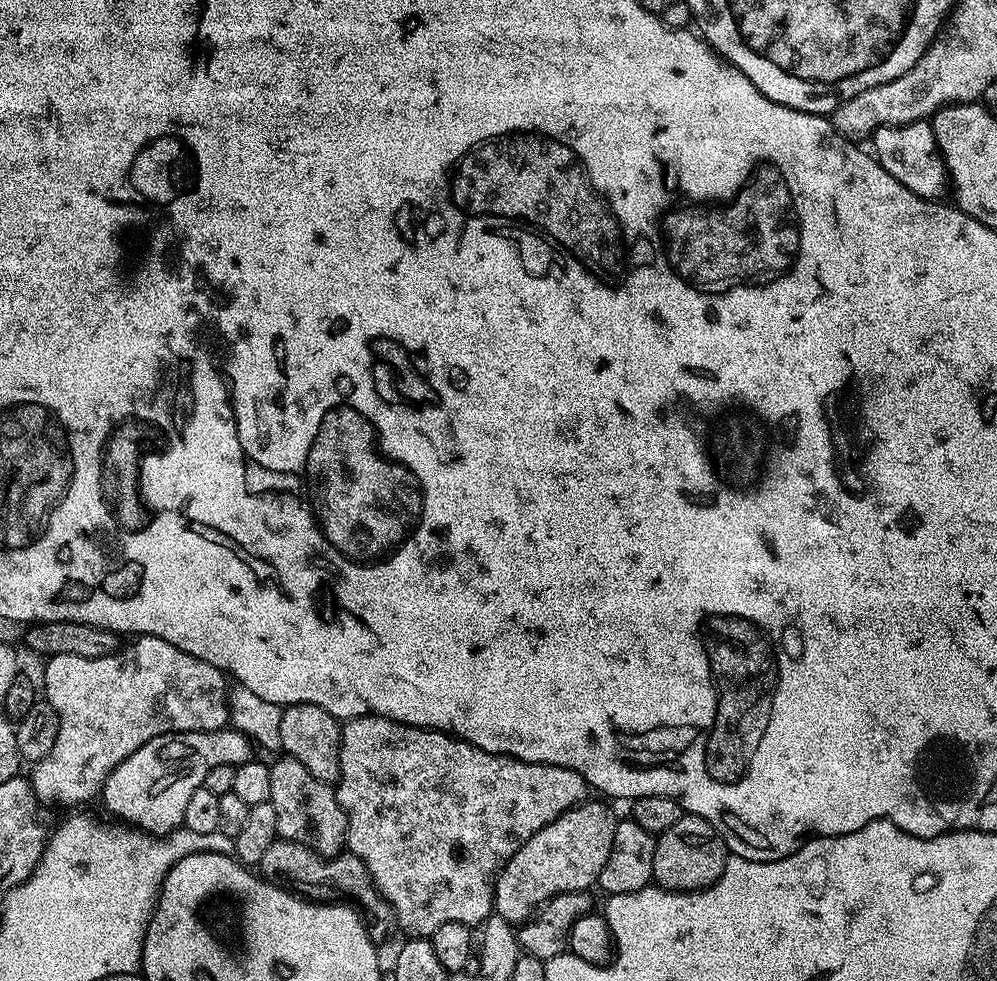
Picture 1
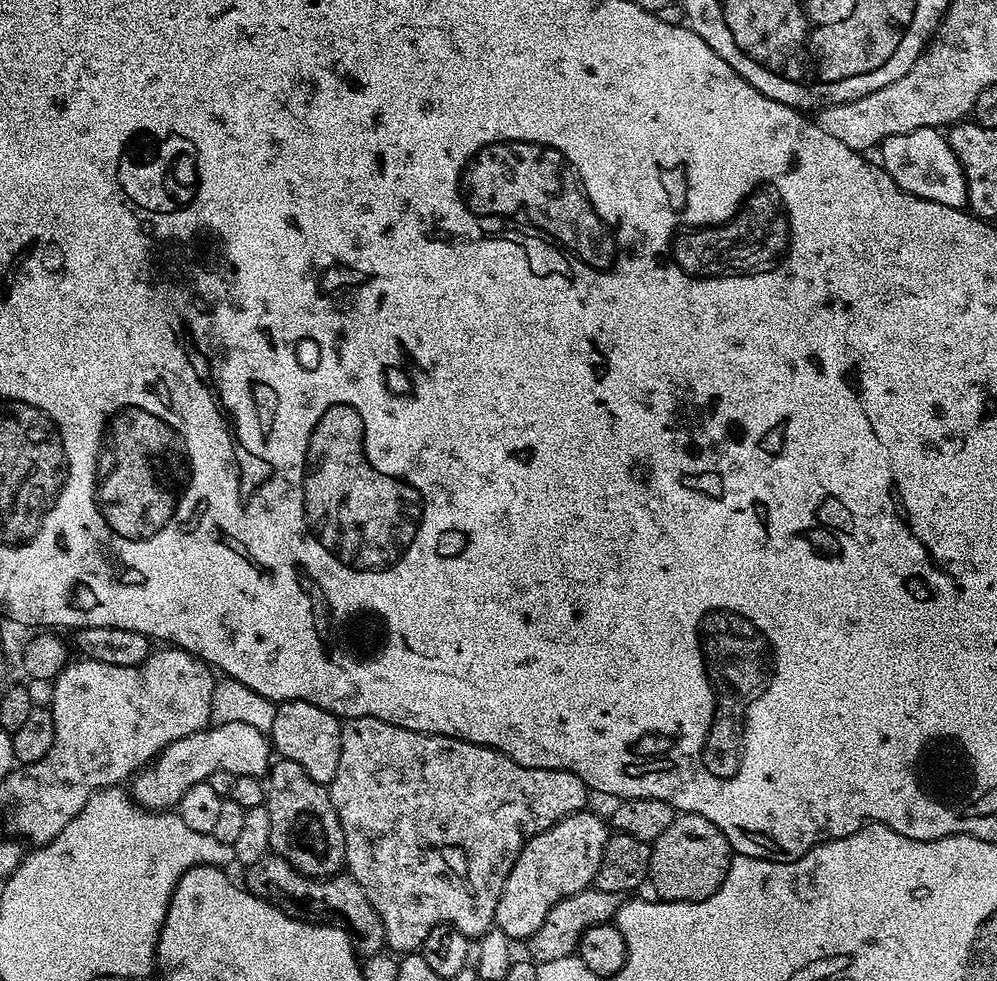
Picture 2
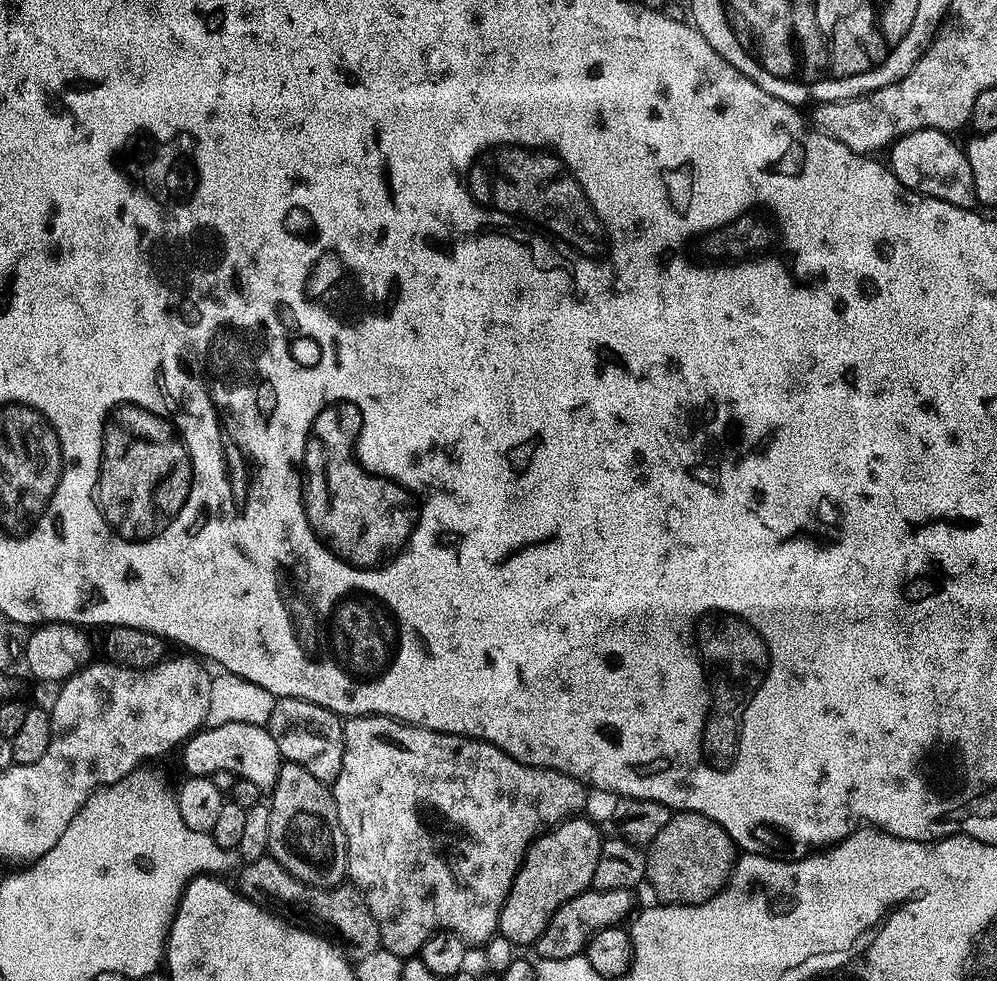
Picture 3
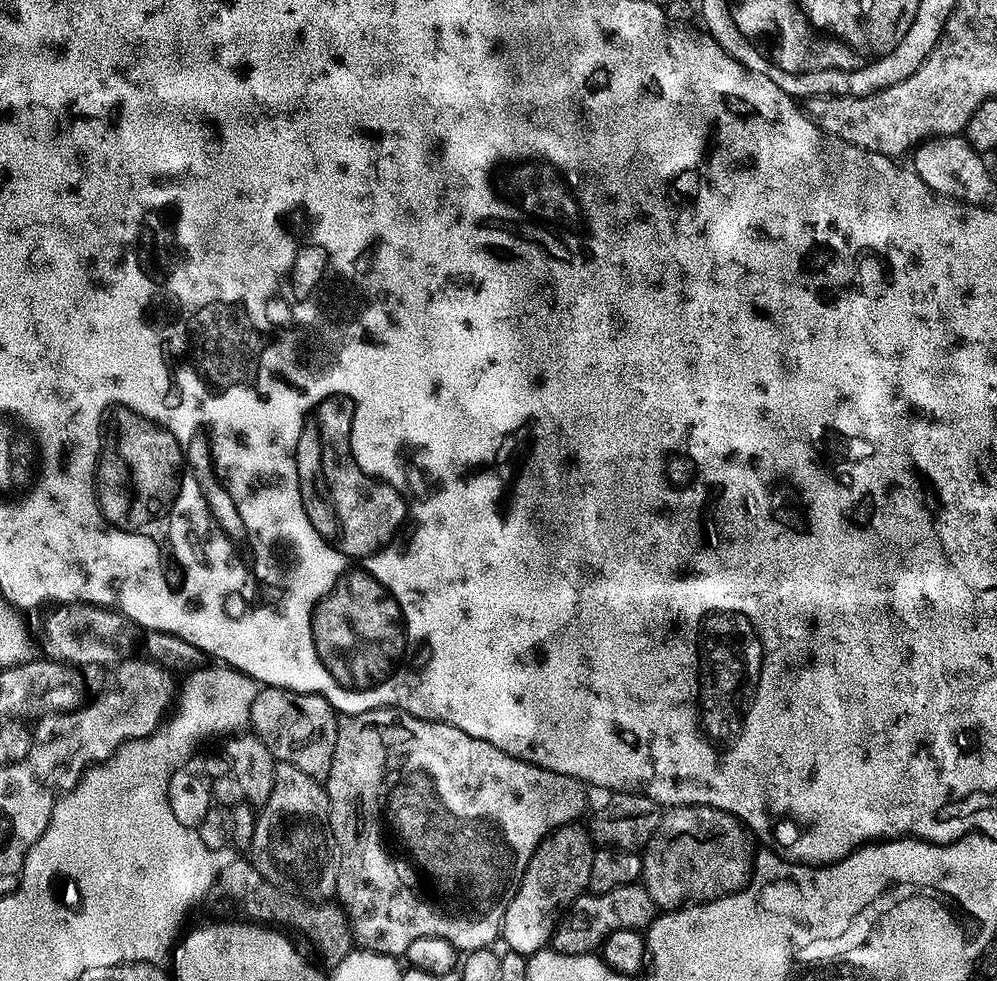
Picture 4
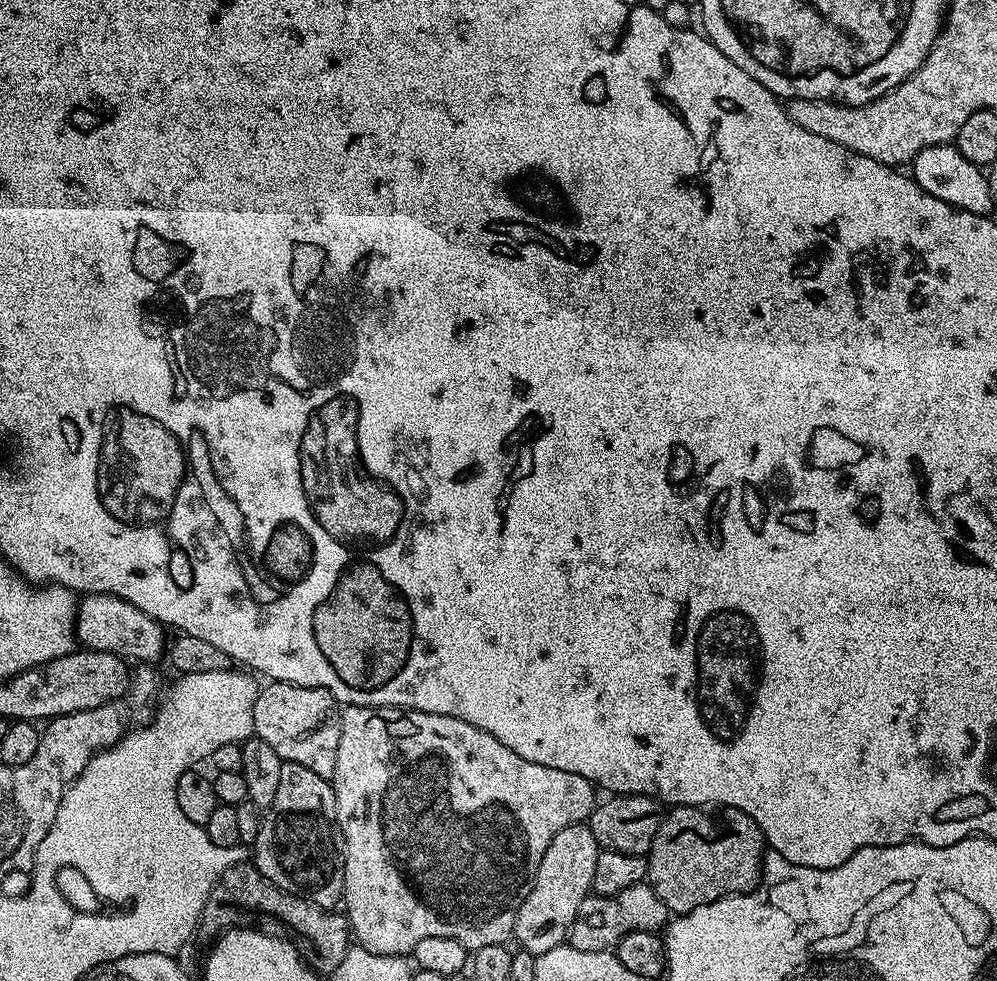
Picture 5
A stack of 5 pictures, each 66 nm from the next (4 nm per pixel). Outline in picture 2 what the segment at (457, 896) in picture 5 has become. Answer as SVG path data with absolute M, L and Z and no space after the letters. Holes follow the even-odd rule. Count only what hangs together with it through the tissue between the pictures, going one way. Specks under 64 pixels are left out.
M353 716L343 721L340 729L340 757L338 758L338 774L334 774L330 785L332 801L334 802L334 810L340 819L342 826L342 834L344 835L344 863L346 865L347 875L352 876L358 881L364 893L368 896L368 902L373 904L378 910L378 914L382 918L382 926L384 927L385 945L393 953L396 954L412 954L419 949L424 943L426 934L430 934L430 930L434 930L434 926L439 924L452 924L458 930L462 930L462 934L466 934L470 938L479 938L484 933L490 931L496 922L496 911L498 910L498 898L502 898L502 886L506 886L506 878L510 874L510 870L514 866L514 862L518 858L518 854L522 850L522 846L531 836L538 835L542 830L546 830L550 826L557 824L562 818L573 816L574 813L581 811L585 807L584 804L590 797L590 789L582 782L582 778L578 778L574 774L570 774L566 770L554 770L553 768L527 768L525 764L514 762L510 757L497 752L495 748L488 748L485 744L475 744L469 740L459 740L453 736L432 736L429 732L415 732L414 730L406 730L404 726L394 726L385 720L379 720L373 716Z

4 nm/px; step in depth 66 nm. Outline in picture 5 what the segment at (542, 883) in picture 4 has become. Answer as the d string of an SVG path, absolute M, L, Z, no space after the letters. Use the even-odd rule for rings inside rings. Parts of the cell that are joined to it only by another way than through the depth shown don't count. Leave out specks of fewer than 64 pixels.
M587 823L571 824L566 830L554 834L554 842L546 846L546 854L542 854L530 887L523 893L515 911L512 931L515 942L523 951L537 957L565 943L570 922L574 922L574 914L578 914L578 906L582 906L592 892L594 869L601 850Z

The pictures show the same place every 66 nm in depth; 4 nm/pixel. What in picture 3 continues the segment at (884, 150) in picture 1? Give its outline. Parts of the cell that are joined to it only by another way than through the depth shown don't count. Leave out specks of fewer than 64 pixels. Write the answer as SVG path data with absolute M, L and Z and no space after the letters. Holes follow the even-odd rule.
M937 128L914 130L891 145L890 167L898 182L915 192L923 192L925 196L945 200L954 206L972 208L978 200L976 173L970 170L967 151L961 145L959 148L952 139L949 133Z

